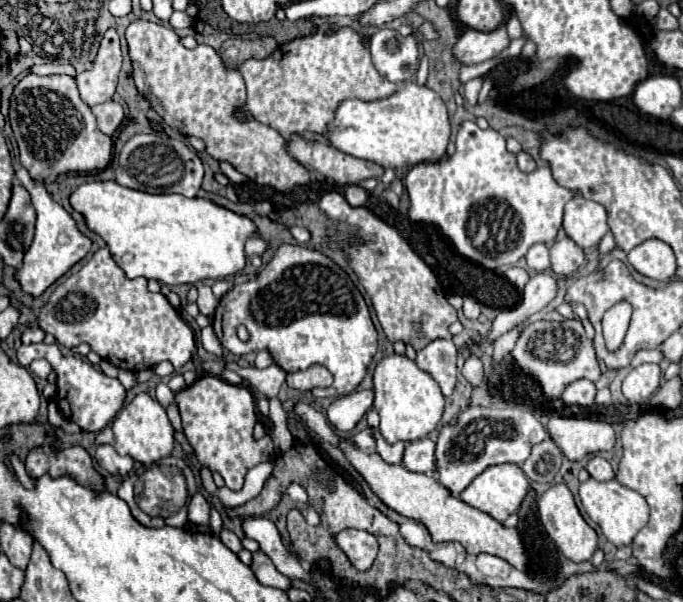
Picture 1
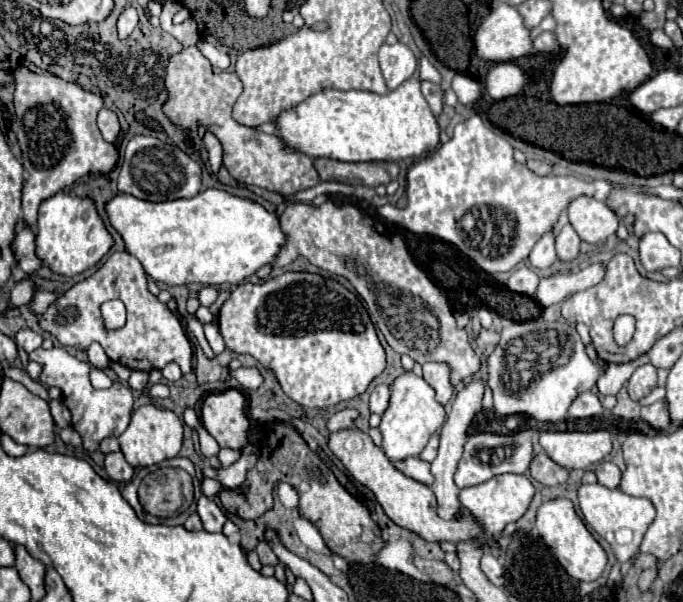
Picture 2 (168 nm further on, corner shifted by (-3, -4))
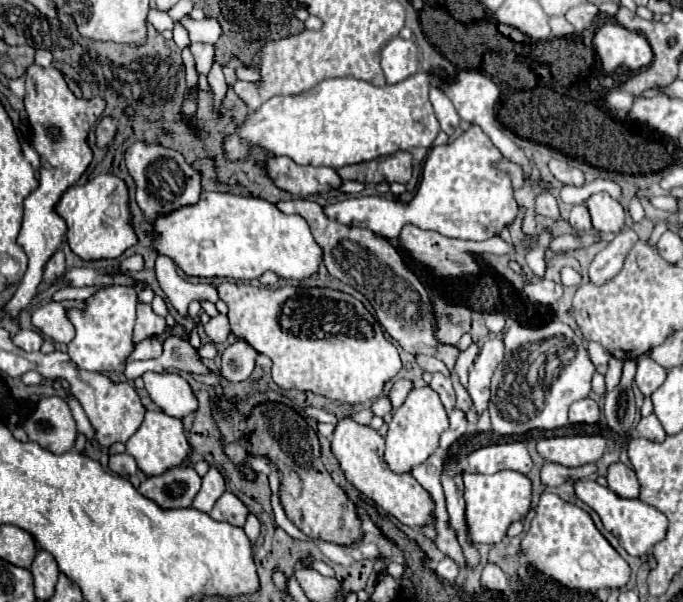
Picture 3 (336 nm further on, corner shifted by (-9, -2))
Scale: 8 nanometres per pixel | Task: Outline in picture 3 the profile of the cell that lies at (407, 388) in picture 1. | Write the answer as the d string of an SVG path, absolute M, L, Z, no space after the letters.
M414 387L406 397L404 405L394 411L394 417L388 423L386 451L384 451L386 465L394 473L410 473L414 465L420 465L438 449L438 439L446 429L448 419L438 393L432 391L430 387Z

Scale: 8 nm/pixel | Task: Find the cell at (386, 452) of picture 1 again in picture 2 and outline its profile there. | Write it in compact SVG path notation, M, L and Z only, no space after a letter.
M408 457L408 459L402 459L400 463L394 463L394 467L398 471L402 471L404 475L424 483L424 485L430 485L432 483L432 473L430 473L430 463L426 461L420 461L418 457Z

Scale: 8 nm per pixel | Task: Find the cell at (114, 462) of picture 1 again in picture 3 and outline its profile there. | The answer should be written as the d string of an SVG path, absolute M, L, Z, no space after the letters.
M128 453L111 455L109 457L108 466L114 473L118 473L118 475L122 475L122 477L130 477L130 475L134 475L134 473L138 471L134 457L128 455Z

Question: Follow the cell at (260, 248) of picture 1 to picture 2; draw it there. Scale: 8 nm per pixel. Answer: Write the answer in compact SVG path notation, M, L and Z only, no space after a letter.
M330 199L320 207L290 203L280 217L280 227L286 243L272 267L286 267L296 255L304 255L312 265L342 275L354 285L366 301L370 317L396 353L406 353L420 365L426 361L448 363L452 367L452 385L480 371L480 357L472 349L466 331L456 325L444 291L414 263L396 231L364 215L354 205L334 205Z

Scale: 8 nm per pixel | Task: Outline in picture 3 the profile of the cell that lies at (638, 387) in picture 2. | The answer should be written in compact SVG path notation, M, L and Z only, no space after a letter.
M646 357L642 361L638 361L638 371L636 371L636 385L640 387L640 391L644 395L650 395L652 391L656 391L666 379L666 369L660 367L654 359Z

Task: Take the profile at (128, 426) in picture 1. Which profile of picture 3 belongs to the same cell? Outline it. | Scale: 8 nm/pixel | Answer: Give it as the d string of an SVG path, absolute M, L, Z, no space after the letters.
M146 411L146 417L144 417L142 425L124 445L126 445L126 453L130 453L136 459L138 469L148 477L162 475L168 469L182 465L184 459L190 455L190 443L184 435L182 421L170 417L162 411Z

